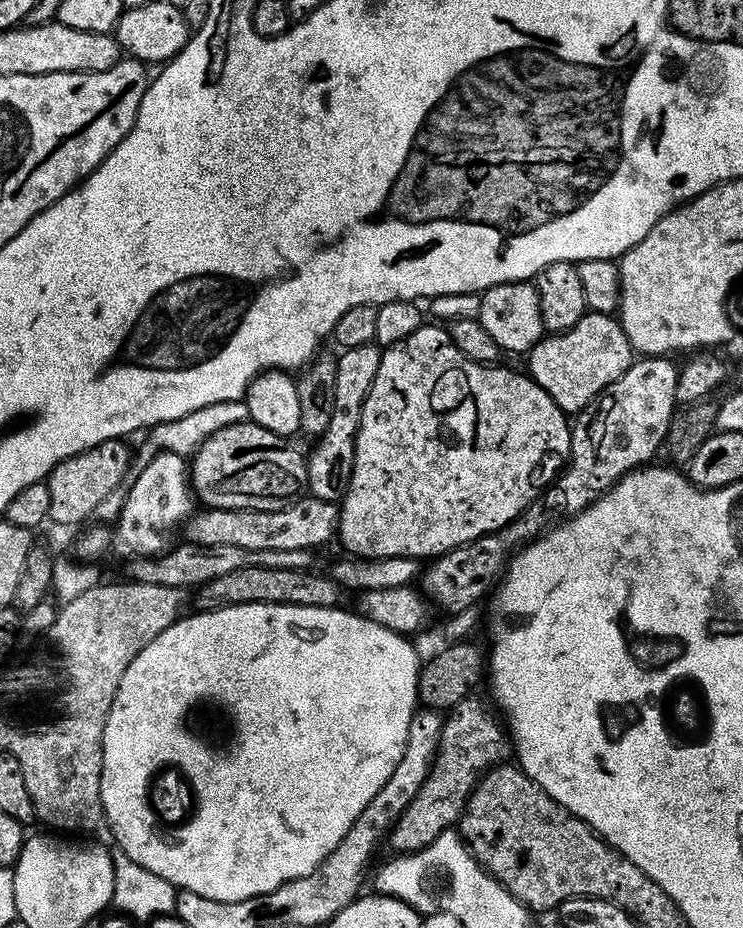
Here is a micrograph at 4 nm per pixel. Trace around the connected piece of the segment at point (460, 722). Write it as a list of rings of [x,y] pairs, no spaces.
[[[464,696],[453,708],[447,709],[426,782],[422,782],[418,794],[414,794],[414,800],[406,806],[386,837],[386,844],[393,848],[393,853],[418,852],[432,844],[434,838],[449,831],[459,821],[480,777],[509,759],[510,737],[505,725],[490,707],[489,701],[479,700],[478,696]]]

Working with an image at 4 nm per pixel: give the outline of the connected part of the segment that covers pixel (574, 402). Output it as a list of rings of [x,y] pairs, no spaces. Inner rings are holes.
[[[593,312],[584,313],[582,319],[574,322],[570,330],[559,334],[548,334],[526,353],[528,360],[527,375],[566,414],[581,412],[587,404],[610,382],[622,378],[628,367],[634,363],[634,349],[622,330],[615,315]]]

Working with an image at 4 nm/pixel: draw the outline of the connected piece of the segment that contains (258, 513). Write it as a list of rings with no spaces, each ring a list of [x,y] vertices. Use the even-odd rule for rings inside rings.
[[[304,494],[282,510],[204,508],[182,525],[183,539],[198,546],[242,546],[242,550],[316,550],[338,532],[338,508],[333,501]]]

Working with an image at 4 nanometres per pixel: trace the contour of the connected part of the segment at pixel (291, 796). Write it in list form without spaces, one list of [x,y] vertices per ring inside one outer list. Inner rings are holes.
[[[243,604],[242,606],[226,606],[213,612],[196,612],[191,614],[192,616],[185,615],[166,630],[162,630],[162,634],[158,634],[158,638],[154,638],[150,646],[146,646],[136,655],[134,662],[126,666],[126,674],[122,674],[122,682],[118,686],[118,694],[114,694],[114,702],[110,706],[110,714],[106,718],[102,738],[102,766],[104,767],[102,770],[102,806],[107,827],[112,827],[112,836],[117,844],[115,847],[119,851],[125,852],[131,860],[138,862],[138,866],[150,870],[150,874],[158,874],[166,878],[166,882],[170,882],[178,890],[202,894],[202,898],[214,898],[218,902],[238,902],[278,890],[278,886],[294,878],[309,876],[332,853],[334,846],[338,846],[338,842],[346,838],[346,830],[354,826],[354,818],[358,818],[358,814],[366,810],[370,798],[374,798],[374,794],[378,794],[378,790],[386,786],[386,778],[394,774],[394,766],[398,766],[398,761],[402,758],[402,750],[406,750],[406,734],[410,730],[412,713],[418,708],[416,687],[422,667],[422,656],[416,653],[416,648],[408,641],[411,639],[407,635],[390,630],[378,622],[370,622],[365,616],[355,611],[343,612],[342,609],[343,607],[340,606],[315,608],[314,606],[286,606],[285,604]],[[196,704],[204,705],[196,712]]]

